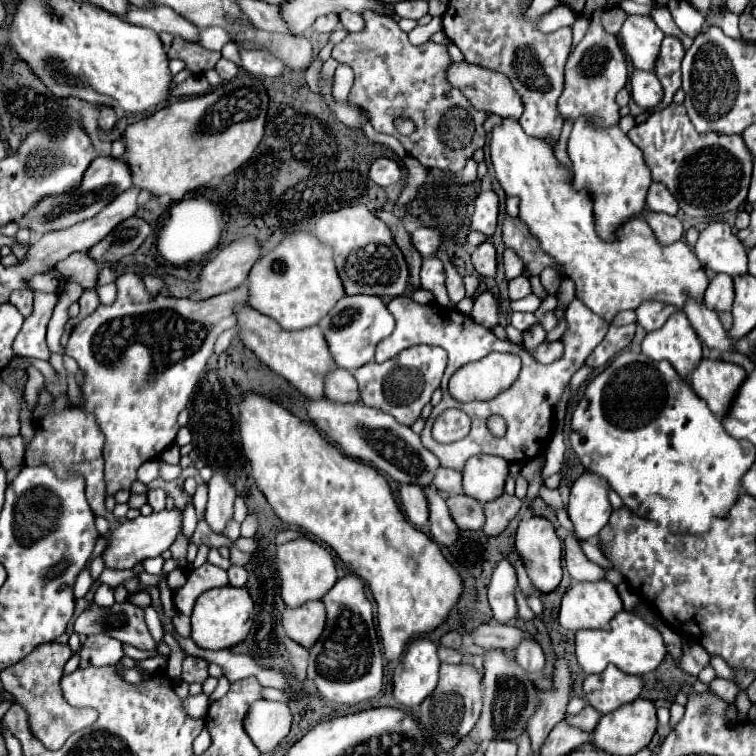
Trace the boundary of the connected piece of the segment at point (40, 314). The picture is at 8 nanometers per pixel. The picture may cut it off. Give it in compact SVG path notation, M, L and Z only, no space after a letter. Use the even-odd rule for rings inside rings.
M34 291L34 311L24 321L22 331L14 341L14 355L36 357L36 359L50 357L50 349L46 345L46 325L52 317L58 299L60 299L58 293Z

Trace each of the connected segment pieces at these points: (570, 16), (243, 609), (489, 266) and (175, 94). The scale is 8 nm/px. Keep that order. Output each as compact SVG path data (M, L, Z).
M558 5L554 7L550 13L546 13L540 21L540 29L544 29L544 33L548 31L554 31L554 29L560 29L564 25L572 25L576 21L576 13L568 7L568 5Z
M214 587L204 591L192 613L192 639L202 649L230 649L246 639L254 617L254 601L246 587Z
M486 241L474 249L472 265L480 275L490 277L490 279L496 277L496 249L490 241Z
M190 75L184 83L180 83L180 85L176 85L174 89L172 89L172 99L178 99L178 97L186 97L186 95L202 95L202 93L206 93L210 89L210 85L208 85L208 81L200 75L200 77L196 77L196 75Z

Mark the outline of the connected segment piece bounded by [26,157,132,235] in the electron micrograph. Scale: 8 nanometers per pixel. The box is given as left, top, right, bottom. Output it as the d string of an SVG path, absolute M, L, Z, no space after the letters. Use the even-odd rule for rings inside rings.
M98 157L90 163L90 167L86 169L86 177L80 185L80 189L76 189L74 193L66 193L64 197L48 197L42 205L38 205L38 209L34 209L34 213L28 213L28 227L30 231L44 235L48 231L58 231L58 229L66 229L72 227L78 221L90 219L96 213L100 213L100 209L110 203L114 197L118 197L122 191L132 187L132 173L130 173L130 165L124 159L114 159L114 157Z

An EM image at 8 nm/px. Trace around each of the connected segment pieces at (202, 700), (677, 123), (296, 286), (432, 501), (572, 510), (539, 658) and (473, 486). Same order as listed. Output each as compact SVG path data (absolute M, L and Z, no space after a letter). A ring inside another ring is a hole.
M200 693L200 695L190 695L186 701L184 701L184 711L194 717L194 719L204 719L206 711L208 711L208 695Z
M670 103L666 109L652 113L644 123L634 125L628 137L644 153L654 181L668 187L690 217L714 217L736 211L746 195L752 175L752 157L746 153L740 135L700 135L686 115L684 105Z
M306 231L292 233L270 253L262 255L248 275L248 301L262 315L272 317L282 329L296 331L316 325L344 297L342 281L334 269L332 253Z
M426 485L422 489L424 489L426 499L428 499L428 513L430 513L428 527L430 527L432 537L436 539L436 543L452 545L456 541L456 537L458 537L458 527L454 525L448 509L446 509L446 501L430 485Z
M582 473L570 491L568 515L574 525L576 539L592 539L606 525L612 507L608 503L608 483L594 475Z
M528 637L524 639L516 649L514 649L514 655L516 655L516 661L532 675L538 675L542 669L544 669L544 653L538 645L536 639Z
M492 455L470 457L462 469L464 495L474 497L480 503L492 501L502 495L504 481L508 477L508 461Z

